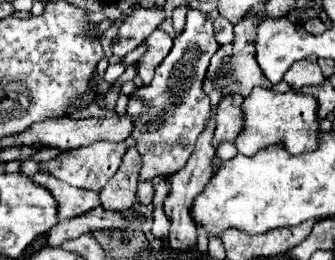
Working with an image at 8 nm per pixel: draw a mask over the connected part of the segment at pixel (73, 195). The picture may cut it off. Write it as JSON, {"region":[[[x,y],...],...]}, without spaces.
{"region":[[[35,174],[33,178],[35,178],[35,182],[45,186],[47,190],[51,190],[53,198],[59,202],[59,220],[87,214],[89,210],[93,210],[101,204],[97,192],[67,186],[65,182],[59,182],[51,174]]]}

